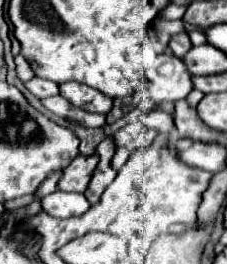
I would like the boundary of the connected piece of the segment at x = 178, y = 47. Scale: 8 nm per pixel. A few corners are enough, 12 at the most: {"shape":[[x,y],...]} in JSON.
{"shape":[[180,32],[170,41],[170,51],[184,57],[192,49],[186,32]]}

